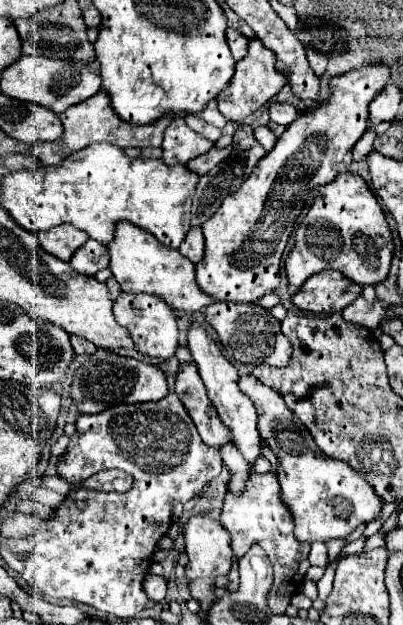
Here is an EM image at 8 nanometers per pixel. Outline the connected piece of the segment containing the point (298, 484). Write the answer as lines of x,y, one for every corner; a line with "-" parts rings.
252,374
240,378
240,390
254,402
258,412
258,432
278,458
278,482
282,500
294,518
294,534
300,542
328,542
346,538
362,522
370,522
382,508
374,488
342,460
326,460
316,448
308,428
296,420
294,412
274,388
260,384

